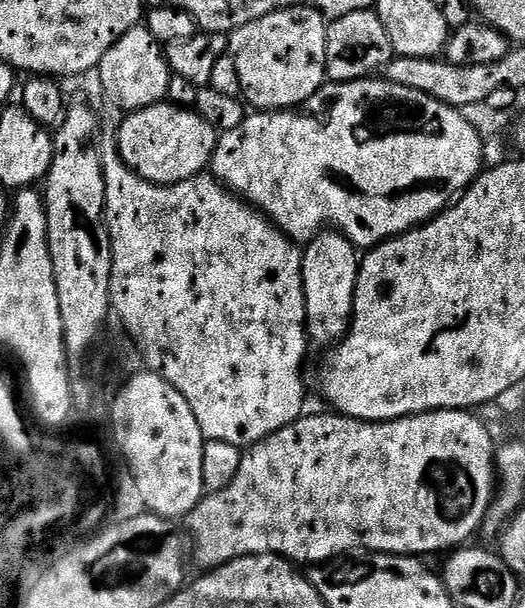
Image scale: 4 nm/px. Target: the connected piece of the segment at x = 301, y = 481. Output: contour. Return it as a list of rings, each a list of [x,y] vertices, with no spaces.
[[[441,410],[439,412],[420,412],[417,416],[403,416],[397,420],[355,420],[349,416],[339,414],[328,414],[332,416],[311,416],[305,414],[296,420],[290,426],[286,426],[282,430],[278,430],[274,434],[270,434],[262,442],[252,445],[251,448],[244,452],[242,458],[242,466],[238,466],[238,478],[234,478],[234,482],[230,482],[230,486],[226,486],[226,490],[221,492],[213,492],[205,495],[204,499],[198,502],[198,506],[194,506],[194,510],[186,518],[188,524],[188,532],[186,531],[187,539],[190,541],[190,556],[196,559],[196,564],[200,570],[211,570],[218,567],[220,564],[225,564],[231,560],[237,560],[240,556],[283,556],[284,559],[295,562],[297,565],[315,566],[318,564],[326,564],[337,558],[347,557],[349,554],[355,553],[357,550],[363,549],[365,553],[369,552],[388,552],[392,556],[415,556],[417,558],[427,557],[427,552],[444,552],[455,550],[461,546],[467,545],[468,540],[477,531],[481,531],[484,519],[488,513],[488,507],[492,505],[492,498],[496,494],[496,454],[498,451],[497,445],[492,445],[492,436],[489,425],[480,421],[476,415],[473,415],[468,410]]]

